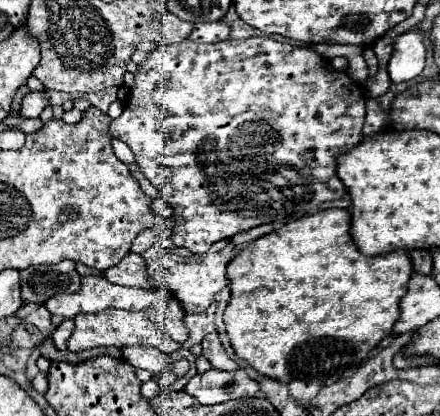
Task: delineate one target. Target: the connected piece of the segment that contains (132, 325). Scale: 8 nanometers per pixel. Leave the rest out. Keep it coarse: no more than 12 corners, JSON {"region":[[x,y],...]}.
{"region":[[106,309],[74,317],[68,351],[146,345],[170,354],[148,311]]}

